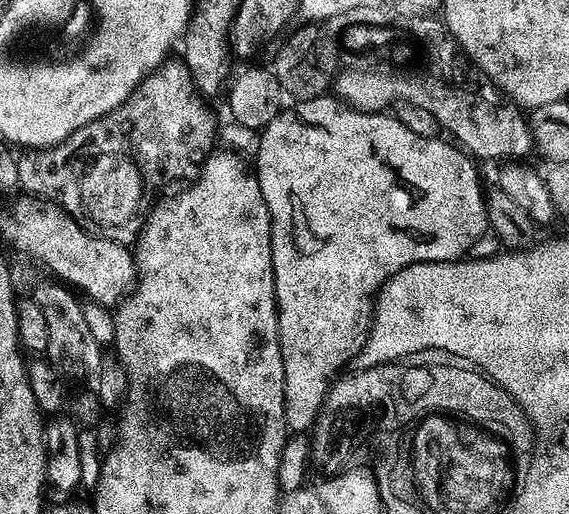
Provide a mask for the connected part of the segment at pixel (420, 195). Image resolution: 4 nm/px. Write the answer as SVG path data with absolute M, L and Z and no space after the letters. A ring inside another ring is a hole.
M333 95L317 96L311 100L300 100L283 107L276 118L272 118L272 122L268 122L268 126L261 129L258 138L258 150L256 159L258 159L258 169L256 175L258 185L260 186L260 194L264 194L264 202L268 206L268 214L270 215L270 245L272 246L272 266L274 267L274 302L278 306L278 337L280 338L280 350L282 351L282 361L284 362L284 402L286 403L286 426L291 433L306 434L314 427L315 420L325 402L325 398L332 388L332 379L330 376L337 377L343 371L342 363L345 360L353 361L358 355L359 350L366 344L366 338L370 334L370 322L374 315L374 305L381 287L386 281L392 279L401 268L407 268L413 264L427 264L428 262L440 262L441 260L456 260L465 257L470 251L472 242L476 242L486 231L488 223L486 218L486 198L484 195L484 184L478 181L478 172L474 169L475 161L461 147L455 146L453 143L445 144L442 138L420 138L420 134L412 134L412 130L408 130L408 126L404 126L404 122L400 122L397 115L383 114L380 112L356 112L353 109L340 106L339 101Z

